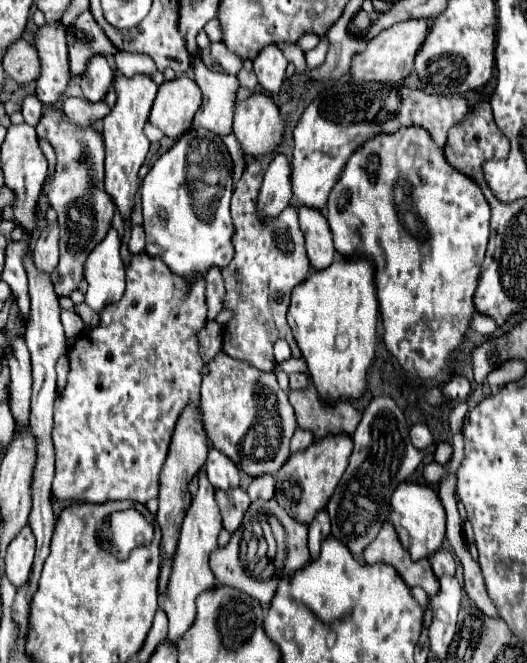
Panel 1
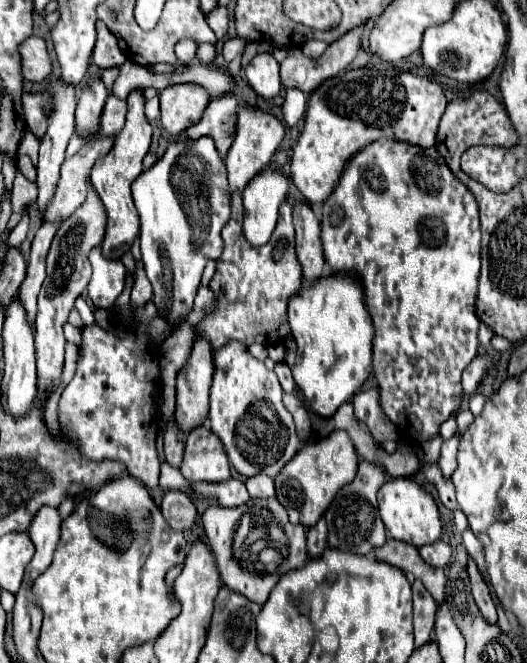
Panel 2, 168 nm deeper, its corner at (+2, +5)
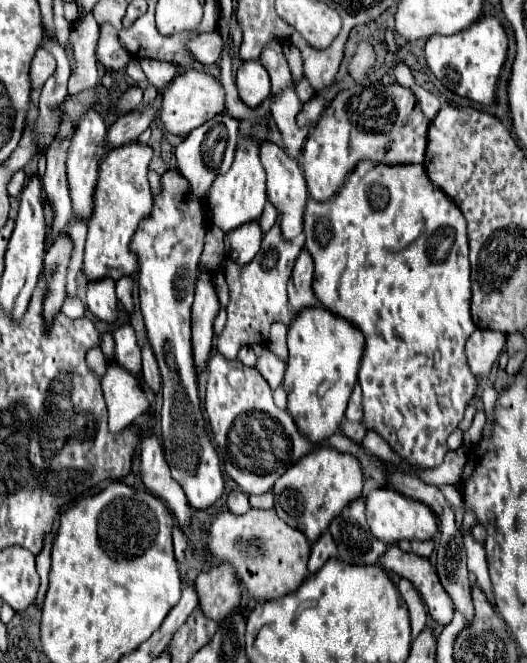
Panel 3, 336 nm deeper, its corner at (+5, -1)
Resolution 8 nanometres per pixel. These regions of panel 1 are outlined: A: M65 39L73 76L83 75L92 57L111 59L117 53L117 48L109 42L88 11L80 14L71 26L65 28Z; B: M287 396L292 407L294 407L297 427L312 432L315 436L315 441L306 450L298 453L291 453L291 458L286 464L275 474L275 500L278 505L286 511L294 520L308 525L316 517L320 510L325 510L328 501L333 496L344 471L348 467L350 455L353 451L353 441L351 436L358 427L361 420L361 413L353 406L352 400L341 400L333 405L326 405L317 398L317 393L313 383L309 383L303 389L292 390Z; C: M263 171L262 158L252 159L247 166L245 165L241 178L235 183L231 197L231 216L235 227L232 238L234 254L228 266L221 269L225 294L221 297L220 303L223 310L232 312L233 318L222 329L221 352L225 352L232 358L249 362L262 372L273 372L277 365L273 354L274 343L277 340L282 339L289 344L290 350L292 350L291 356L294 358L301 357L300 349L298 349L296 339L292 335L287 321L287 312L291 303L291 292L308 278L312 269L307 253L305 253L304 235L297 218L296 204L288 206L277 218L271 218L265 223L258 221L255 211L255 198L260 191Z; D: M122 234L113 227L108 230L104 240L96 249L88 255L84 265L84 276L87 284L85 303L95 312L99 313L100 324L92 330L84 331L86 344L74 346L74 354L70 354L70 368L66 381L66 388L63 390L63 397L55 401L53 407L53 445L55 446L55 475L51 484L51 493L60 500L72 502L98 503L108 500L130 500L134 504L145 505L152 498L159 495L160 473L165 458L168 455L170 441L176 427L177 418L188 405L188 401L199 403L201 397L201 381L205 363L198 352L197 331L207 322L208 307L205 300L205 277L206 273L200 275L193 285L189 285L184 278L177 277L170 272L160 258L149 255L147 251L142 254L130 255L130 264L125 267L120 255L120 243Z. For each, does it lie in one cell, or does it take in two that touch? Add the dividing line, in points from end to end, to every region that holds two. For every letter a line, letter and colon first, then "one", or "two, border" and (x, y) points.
A: one
B: two, border (350, 437), (346, 433), (336, 433), (315, 440)
C: one
D: two, border (125, 267), (126, 276), (123, 294), (99, 313)

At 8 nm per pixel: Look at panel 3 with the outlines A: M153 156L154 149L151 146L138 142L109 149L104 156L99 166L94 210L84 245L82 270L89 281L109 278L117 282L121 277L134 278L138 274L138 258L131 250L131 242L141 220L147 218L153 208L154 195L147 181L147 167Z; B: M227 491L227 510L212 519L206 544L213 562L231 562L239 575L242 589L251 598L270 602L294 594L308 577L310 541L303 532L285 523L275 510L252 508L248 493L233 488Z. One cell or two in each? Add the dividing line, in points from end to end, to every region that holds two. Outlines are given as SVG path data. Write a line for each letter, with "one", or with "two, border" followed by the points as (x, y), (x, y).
A: one
B: two, border (227, 508), (235, 514), (243, 514), (251, 508)

